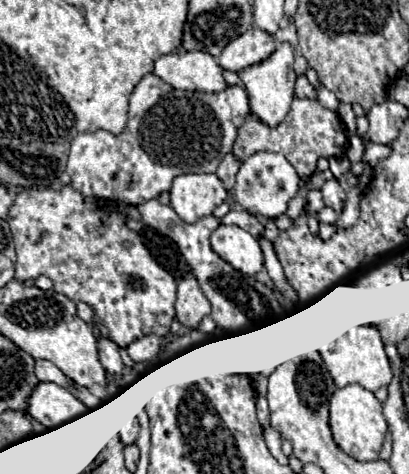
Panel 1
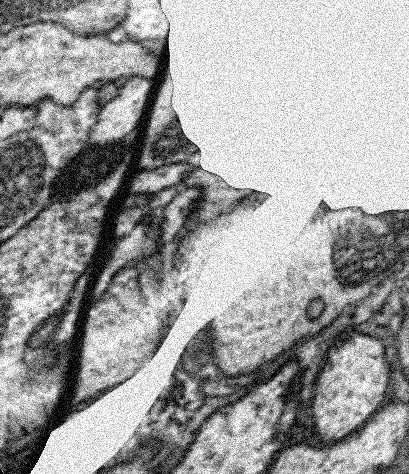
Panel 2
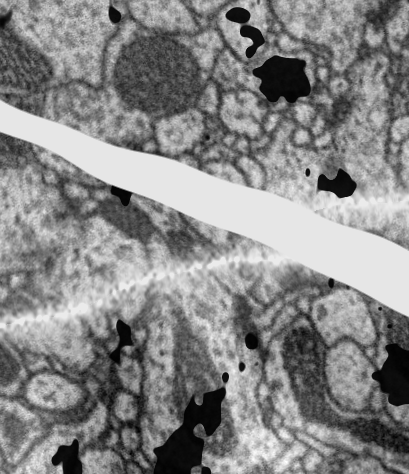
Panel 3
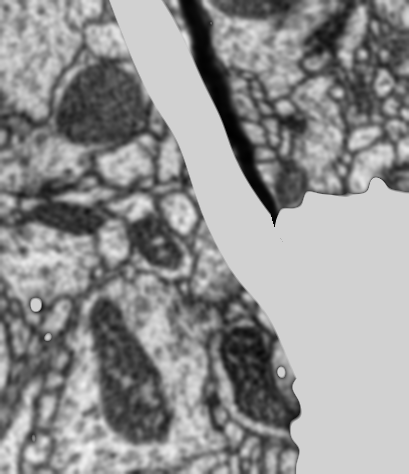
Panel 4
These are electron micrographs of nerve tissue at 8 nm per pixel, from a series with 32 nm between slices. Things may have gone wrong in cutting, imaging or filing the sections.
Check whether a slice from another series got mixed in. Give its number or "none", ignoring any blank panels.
2

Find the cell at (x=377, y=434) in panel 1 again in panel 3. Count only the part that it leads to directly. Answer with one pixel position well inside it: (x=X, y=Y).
(x=351, y=377)

